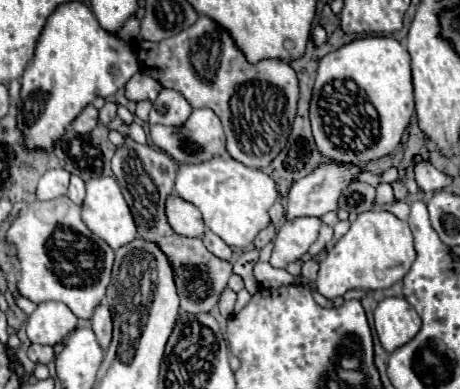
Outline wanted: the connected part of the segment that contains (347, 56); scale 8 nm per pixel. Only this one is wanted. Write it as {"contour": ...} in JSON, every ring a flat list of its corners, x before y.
{"contour":[[368,36,326,54,316,72,310,122,318,152,342,164,366,164,388,156,414,112,410,54,394,38]]}

